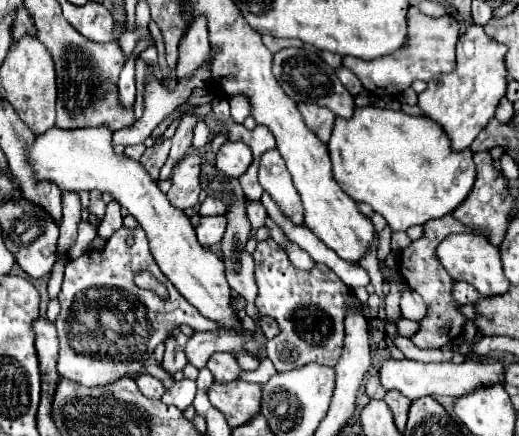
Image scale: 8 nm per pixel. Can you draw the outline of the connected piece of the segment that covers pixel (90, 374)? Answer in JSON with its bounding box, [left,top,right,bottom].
[56,226,220,386]

